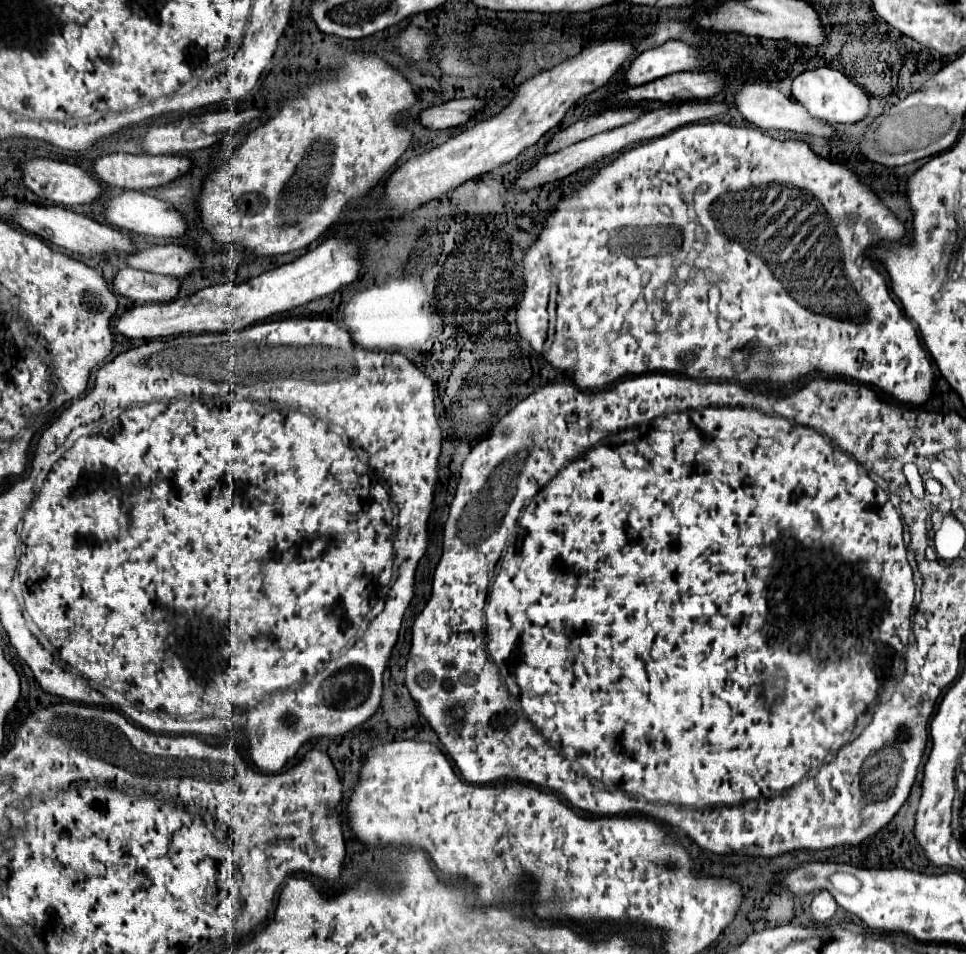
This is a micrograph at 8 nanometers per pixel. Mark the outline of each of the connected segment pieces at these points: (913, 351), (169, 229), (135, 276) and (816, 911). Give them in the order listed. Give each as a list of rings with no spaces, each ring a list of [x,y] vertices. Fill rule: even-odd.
[[[721,121],[691,123],[691,125],[679,127],[663,137],[657,137],[653,141],[647,141],[639,147],[633,147],[633,149],[621,153],[611,163],[599,167],[597,175],[593,175],[589,179],[589,183],[581,185],[579,189],[571,191],[569,195],[559,197],[559,201],[555,203],[551,213],[545,217],[541,233],[537,235],[533,245],[523,255],[525,289],[523,289],[523,299],[517,305],[515,323],[517,323],[519,337],[529,341],[533,351],[543,355],[553,369],[561,371],[583,391],[585,389],[603,389],[619,379],[637,377],[641,373],[653,373],[653,371],[677,373],[677,375],[683,375],[689,379],[723,379],[723,381],[735,379],[743,384],[767,383],[771,387],[786,391],[799,379],[819,373],[819,375],[827,375],[827,377],[839,375],[839,377],[855,379],[859,383],[875,385],[901,403],[925,405],[933,397],[933,391],[935,391],[935,375],[933,375],[931,359],[923,351],[911,319],[903,311],[899,315],[899,305],[891,299],[885,277],[877,271],[877,267],[869,259],[869,251],[875,245],[879,245],[881,241],[895,243],[895,241],[901,241],[905,235],[907,235],[905,225],[893,215],[893,211],[877,197],[877,193],[871,187],[867,187],[847,167],[843,167],[839,163],[831,163],[831,161],[815,155],[805,141],[779,141],[769,135],[763,135],[755,127],[733,127],[733,125],[727,125]],[[785,183],[791,183],[793,189],[787,187]],[[795,187],[807,187],[807,191],[811,191],[811,193],[803,193]],[[777,201],[785,201],[785,203],[793,201],[795,205],[777,209],[777,205],[775,205]],[[711,203],[717,209],[713,215],[725,215],[725,235],[727,237],[731,235],[735,239],[731,239],[731,237],[723,239],[723,235],[719,235],[719,231],[715,231],[715,227],[711,227],[711,223],[707,223],[707,207],[711,207]],[[777,223],[791,223],[791,225],[779,227]],[[643,273],[649,275],[647,285],[641,283]],[[711,283],[715,283],[721,289],[721,301],[719,301],[715,315],[707,313],[707,289],[711,287]],[[553,291],[555,291],[555,321],[551,321],[551,313],[549,313],[549,299],[551,299]],[[691,305],[697,305],[697,309],[701,309],[701,315],[693,313],[693,321],[691,321]],[[719,319],[727,319],[731,323],[731,329],[721,331]]]
[[[125,191],[119,197],[111,197],[105,203],[105,217],[113,227],[129,231],[129,233],[137,233],[137,235],[179,239],[187,231],[187,219],[175,207],[171,207],[171,203],[159,201],[159,199],[145,195],[145,193],[139,193],[139,191]]]
[[[123,267],[117,271],[113,281],[113,291],[125,295],[139,303],[165,303],[177,297],[181,281],[169,275],[155,275],[149,271],[139,271],[133,267]]]
[[[819,891],[815,897],[813,897],[813,903],[811,903],[811,913],[815,917],[815,921],[827,921],[835,915],[837,911],[837,903],[835,899],[831,897],[829,891]]]

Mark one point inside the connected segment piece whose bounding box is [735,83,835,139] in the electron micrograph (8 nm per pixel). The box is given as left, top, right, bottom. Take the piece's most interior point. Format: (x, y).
(763, 106)

